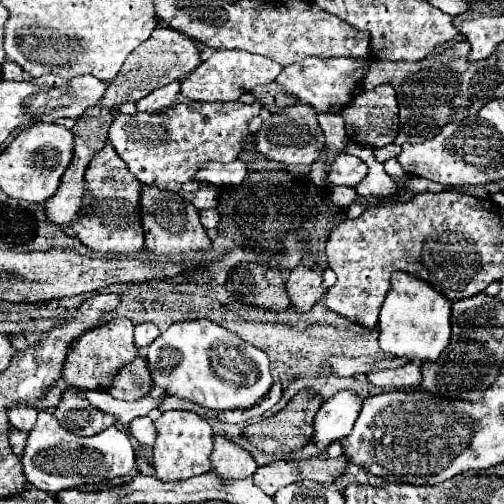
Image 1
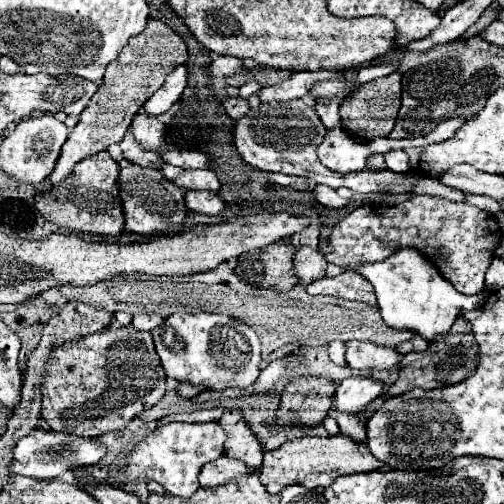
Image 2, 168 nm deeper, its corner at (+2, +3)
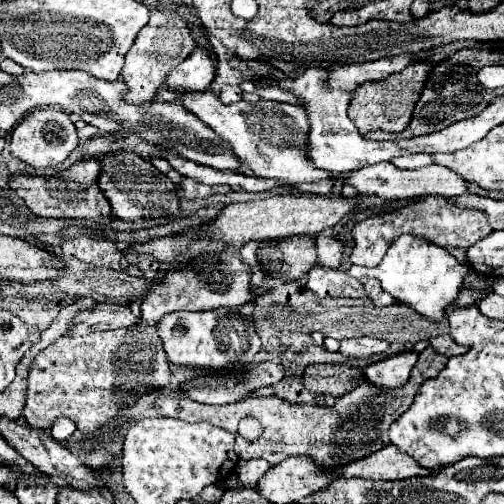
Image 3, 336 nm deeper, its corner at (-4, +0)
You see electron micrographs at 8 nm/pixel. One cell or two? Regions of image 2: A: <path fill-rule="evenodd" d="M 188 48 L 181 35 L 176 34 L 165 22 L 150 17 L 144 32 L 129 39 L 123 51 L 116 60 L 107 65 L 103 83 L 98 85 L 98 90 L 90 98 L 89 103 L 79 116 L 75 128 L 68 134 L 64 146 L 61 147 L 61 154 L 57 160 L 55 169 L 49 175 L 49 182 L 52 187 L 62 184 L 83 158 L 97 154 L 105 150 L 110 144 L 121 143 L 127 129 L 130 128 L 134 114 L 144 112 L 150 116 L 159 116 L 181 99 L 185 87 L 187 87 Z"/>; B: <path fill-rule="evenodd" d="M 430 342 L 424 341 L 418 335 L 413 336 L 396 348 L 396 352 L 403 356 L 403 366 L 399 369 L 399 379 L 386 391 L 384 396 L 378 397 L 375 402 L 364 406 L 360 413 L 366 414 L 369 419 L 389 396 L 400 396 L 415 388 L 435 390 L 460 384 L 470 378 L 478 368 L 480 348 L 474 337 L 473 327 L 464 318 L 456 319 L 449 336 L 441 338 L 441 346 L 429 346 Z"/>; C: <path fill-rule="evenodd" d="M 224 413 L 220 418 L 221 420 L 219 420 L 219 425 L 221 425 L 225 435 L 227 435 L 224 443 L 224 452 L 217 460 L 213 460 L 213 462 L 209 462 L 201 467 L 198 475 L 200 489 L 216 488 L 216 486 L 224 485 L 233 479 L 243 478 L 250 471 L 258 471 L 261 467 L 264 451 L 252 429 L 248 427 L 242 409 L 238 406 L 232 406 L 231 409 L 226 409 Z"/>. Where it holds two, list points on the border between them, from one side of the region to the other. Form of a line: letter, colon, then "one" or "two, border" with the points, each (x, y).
A: two, border (185, 65), (177, 65), (165, 77), (163, 83), (142, 104), (142, 111)
B: two, border (429, 346), (425, 350), (411, 351), (402, 355)
C: two, border (223, 455), (242, 461), (250, 470)

